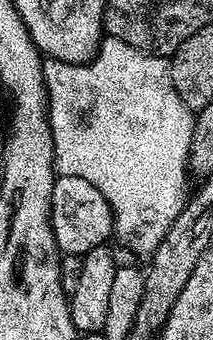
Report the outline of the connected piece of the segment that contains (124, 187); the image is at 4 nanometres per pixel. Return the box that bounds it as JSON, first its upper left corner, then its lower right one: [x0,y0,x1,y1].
[43,36,196,258]

